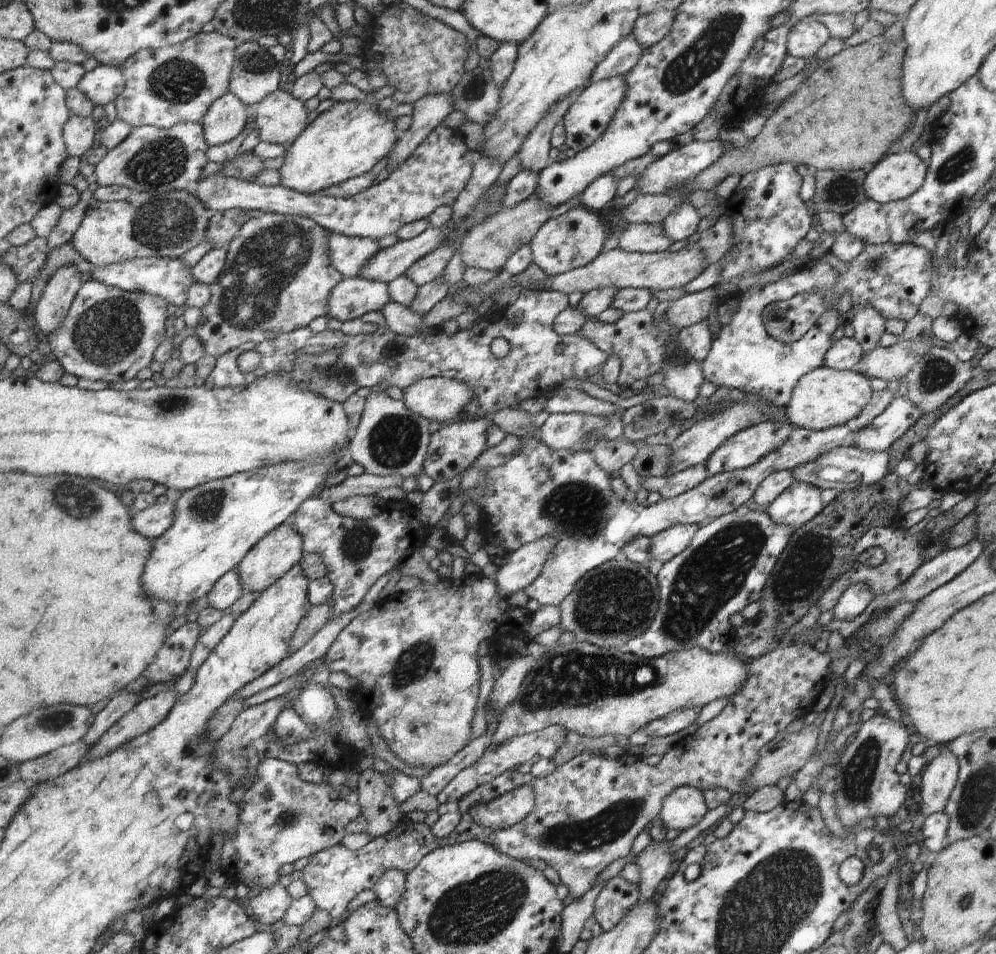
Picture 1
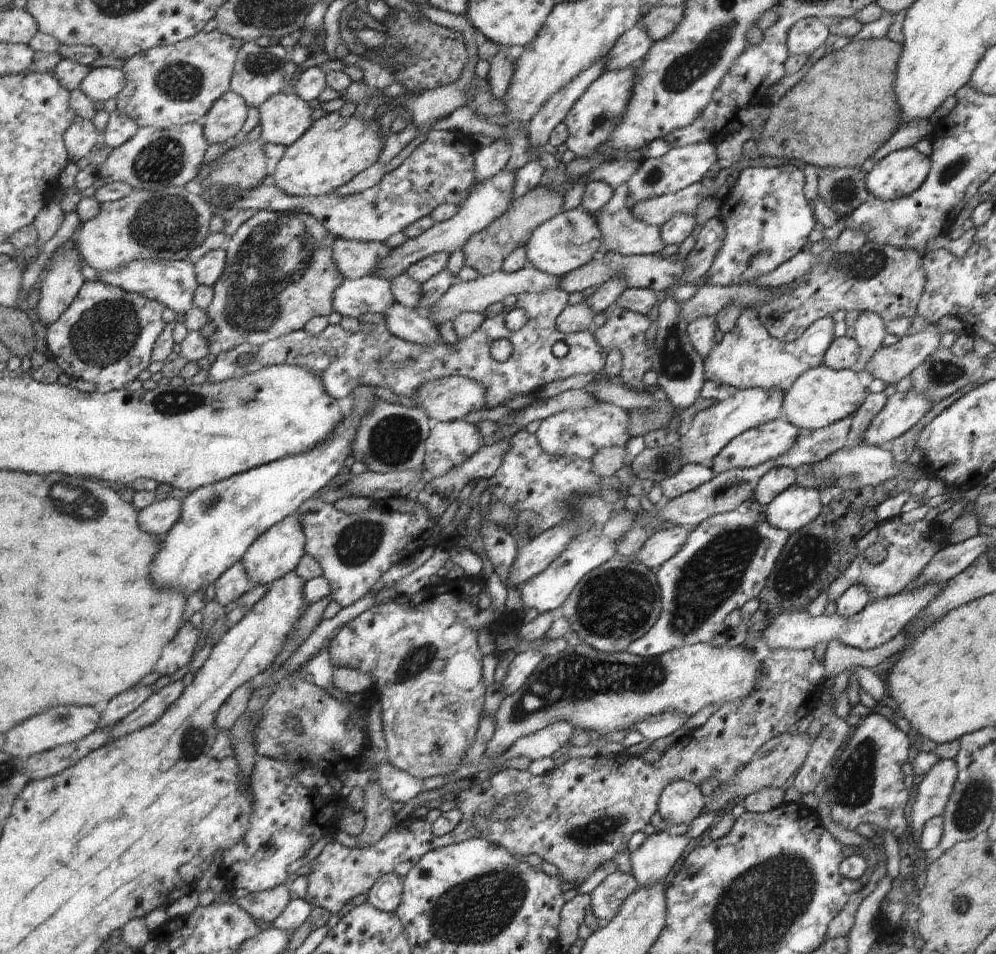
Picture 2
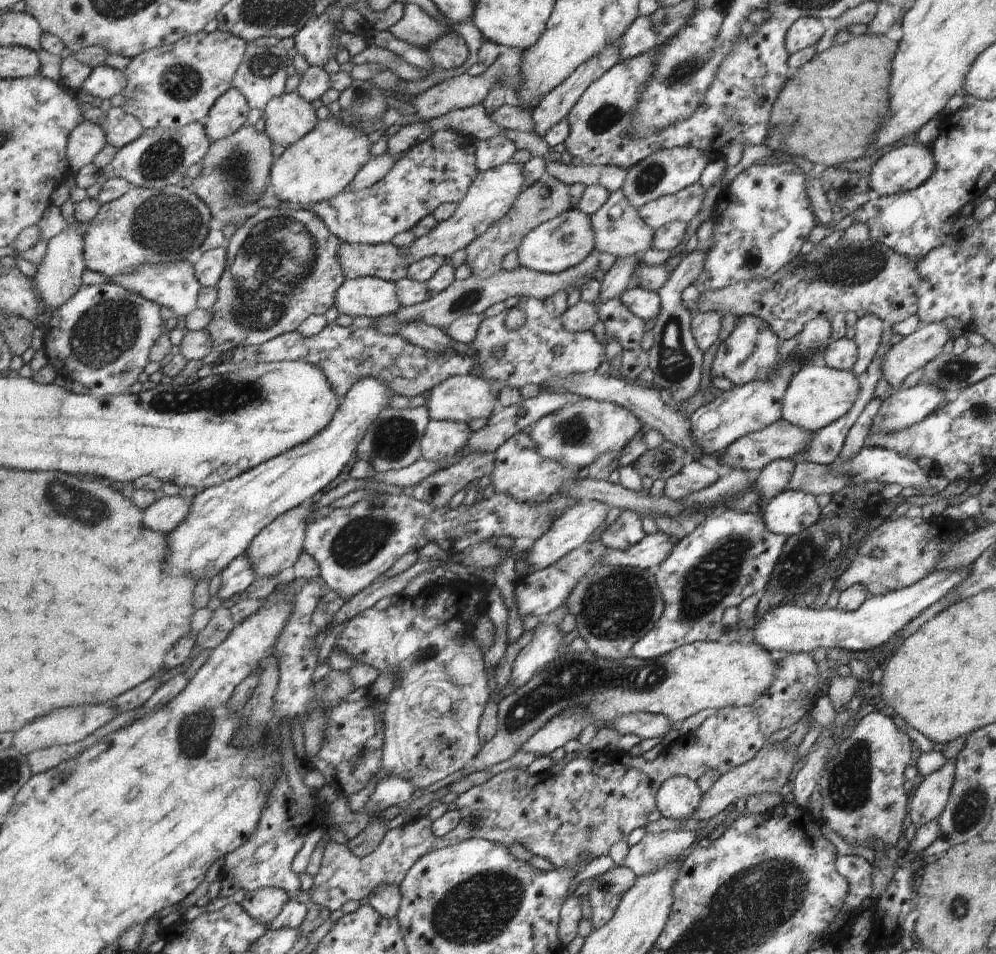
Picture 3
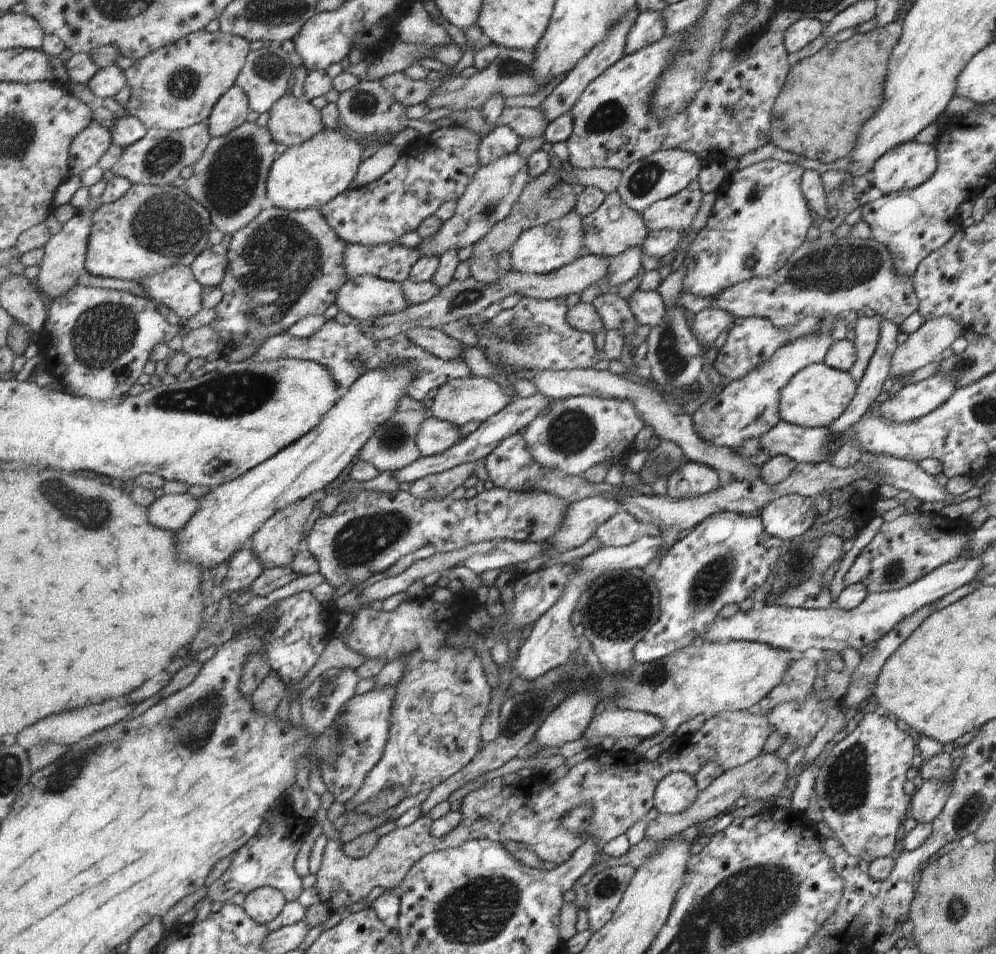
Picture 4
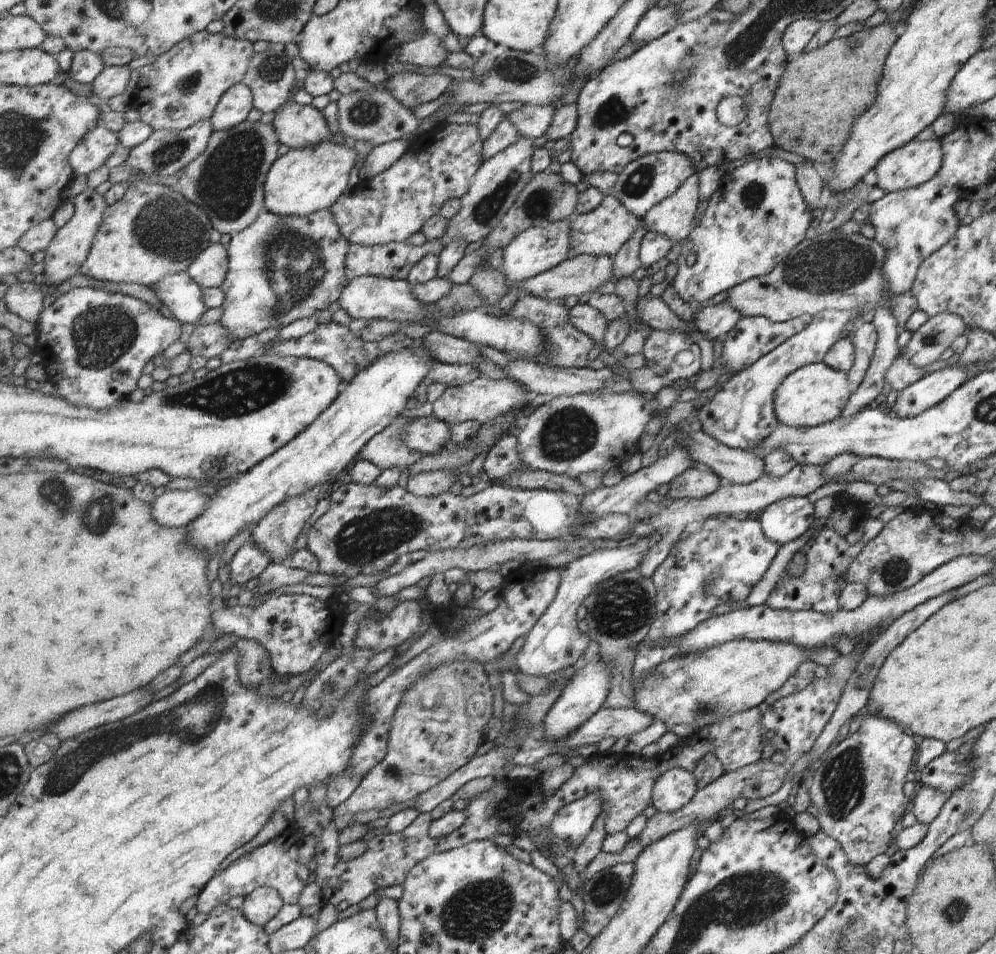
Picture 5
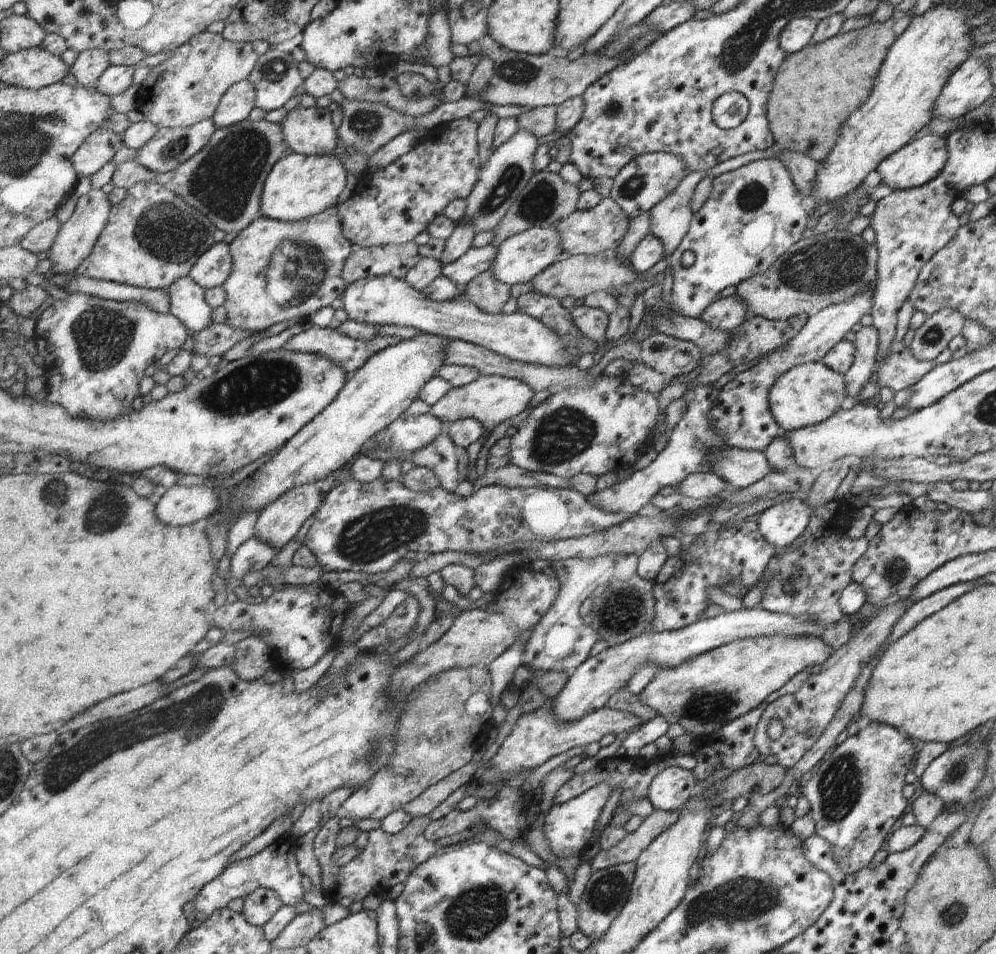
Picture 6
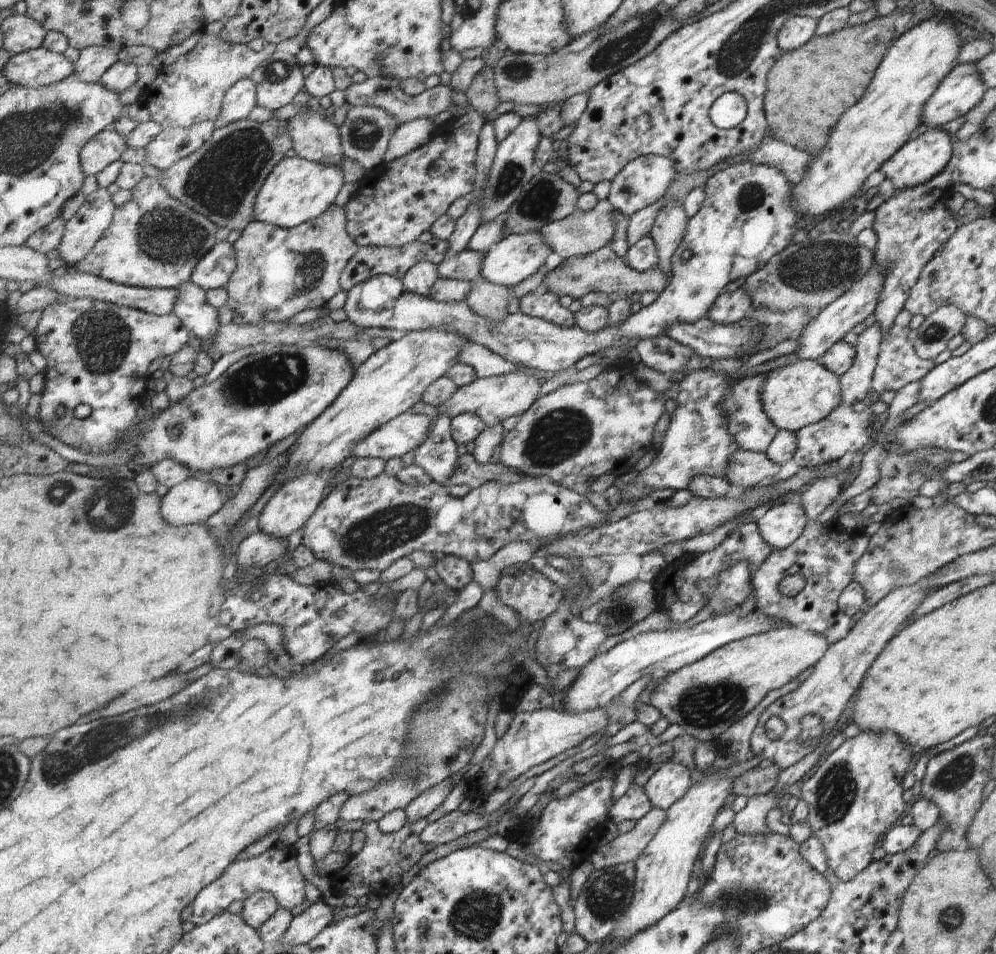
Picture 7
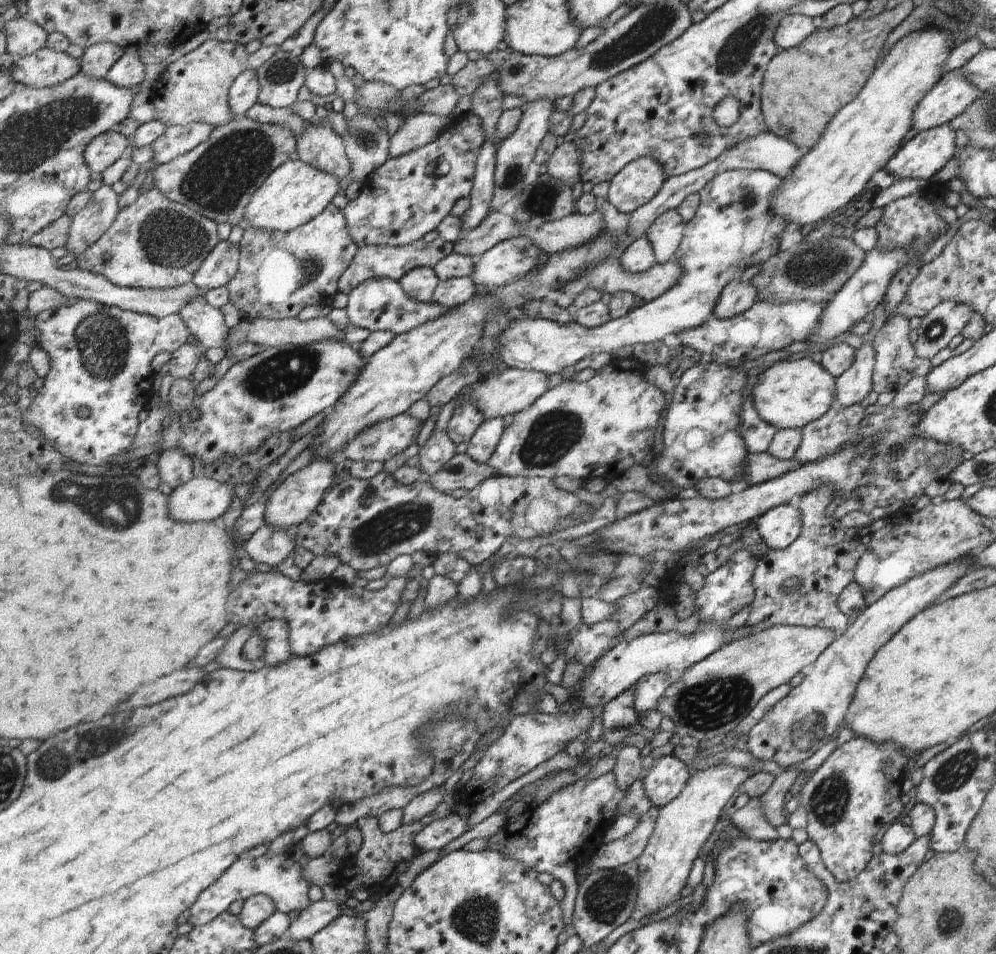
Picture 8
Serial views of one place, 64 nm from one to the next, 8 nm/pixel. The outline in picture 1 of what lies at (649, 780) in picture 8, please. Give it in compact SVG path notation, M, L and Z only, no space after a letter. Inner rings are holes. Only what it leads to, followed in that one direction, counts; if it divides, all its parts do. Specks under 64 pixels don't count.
M679 786L663 800L659 819L668 829L689 830L707 812L701 792L691 786Z

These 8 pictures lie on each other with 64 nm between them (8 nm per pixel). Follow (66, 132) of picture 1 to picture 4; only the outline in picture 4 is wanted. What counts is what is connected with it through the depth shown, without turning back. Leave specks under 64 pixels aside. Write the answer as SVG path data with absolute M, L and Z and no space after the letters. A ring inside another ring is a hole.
M91 122L85 130L71 144L70 168L71 174L80 176L99 164L113 146L113 136L109 130L108 124L101 125L99 122Z

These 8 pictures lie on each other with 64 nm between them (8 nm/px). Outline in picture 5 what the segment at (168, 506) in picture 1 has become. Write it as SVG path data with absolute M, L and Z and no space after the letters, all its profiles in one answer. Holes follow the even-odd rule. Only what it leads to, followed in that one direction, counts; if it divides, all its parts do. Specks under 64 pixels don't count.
M199 489L163 491L151 503L153 518L167 528L185 528L205 512L208 500Z

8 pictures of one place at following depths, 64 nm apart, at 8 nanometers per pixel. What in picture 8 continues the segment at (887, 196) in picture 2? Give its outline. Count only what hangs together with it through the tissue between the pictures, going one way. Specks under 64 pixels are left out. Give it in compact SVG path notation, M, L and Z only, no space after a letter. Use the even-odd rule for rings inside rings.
M946 124L921 131L903 143L882 168L895 179L929 181L953 156L955 131Z

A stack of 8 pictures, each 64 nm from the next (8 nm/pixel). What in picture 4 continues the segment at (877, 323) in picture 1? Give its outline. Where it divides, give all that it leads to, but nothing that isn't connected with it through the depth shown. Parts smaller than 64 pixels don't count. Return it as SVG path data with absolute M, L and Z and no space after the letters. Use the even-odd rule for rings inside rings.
M860 314L854 330L855 338L852 344L855 350L856 360L853 362L848 374L851 382L857 384L861 380L877 345L879 326L877 326L875 317L868 318Z

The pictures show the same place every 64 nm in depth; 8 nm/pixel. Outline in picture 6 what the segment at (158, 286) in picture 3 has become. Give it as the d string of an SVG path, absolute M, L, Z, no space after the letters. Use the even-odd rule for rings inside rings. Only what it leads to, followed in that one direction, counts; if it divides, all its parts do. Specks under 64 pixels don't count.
M190 276L178 278L178 281L168 286L166 293L171 303L171 314L175 315L183 324L186 324L190 332L198 333L205 330L212 322L213 309L211 305L206 301L206 289L199 286L198 282L195 282Z

